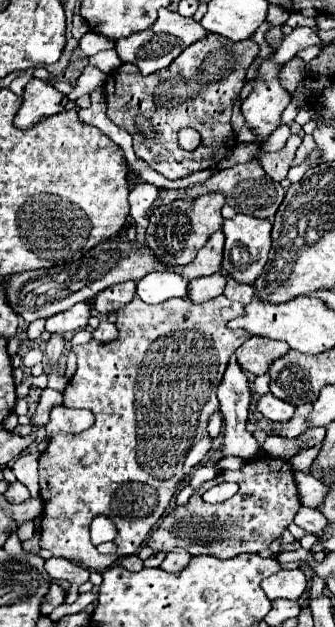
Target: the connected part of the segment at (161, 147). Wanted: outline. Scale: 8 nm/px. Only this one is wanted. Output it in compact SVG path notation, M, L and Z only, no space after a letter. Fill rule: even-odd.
M209 34L207 38L187 46L185 52L181 52L167 68L163 68L155 74L143 76L135 64L123 64L111 78L113 92L111 92L111 96L105 98L107 100L107 116L113 120L113 124L117 124L119 128L123 128L125 132L129 132L133 136L135 154L139 158L143 158L153 170L157 170L159 174L163 174L169 180L189 176L191 172L215 168L235 148L235 136L233 136L233 128L231 128L233 104L235 104L235 98L239 96L243 84L247 82L245 74L247 74L249 66L253 64L253 60L257 58L257 54L259 54L259 46L251 38L233 42L233 40L225 40L223 36ZM137 116L145 116L151 122L153 134L145 136L137 128L137 124L135 124ZM181 128L193 128L201 134L199 148L195 148L193 152L187 152L177 144L177 132Z

